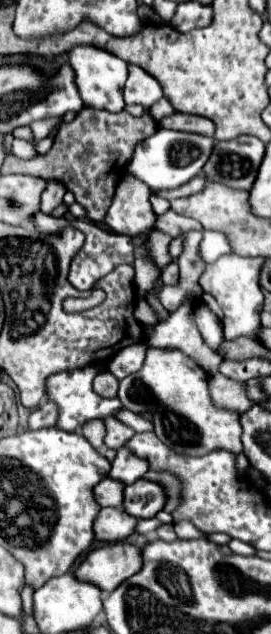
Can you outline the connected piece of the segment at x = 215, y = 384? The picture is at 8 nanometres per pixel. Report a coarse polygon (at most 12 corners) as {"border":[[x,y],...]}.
{"border":[[217,372],[208,378],[214,406],[244,412],[244,384]]}

